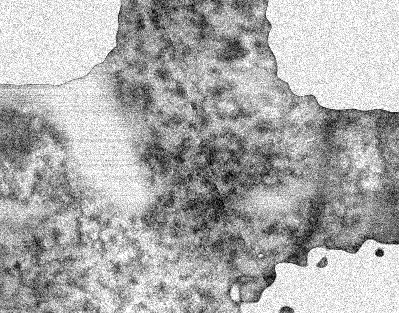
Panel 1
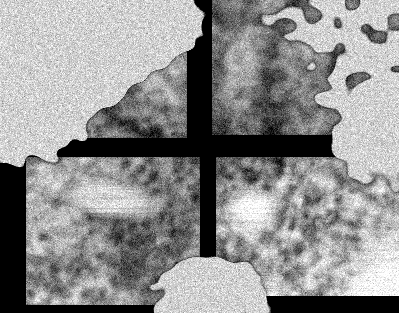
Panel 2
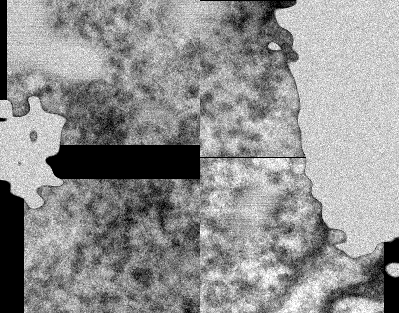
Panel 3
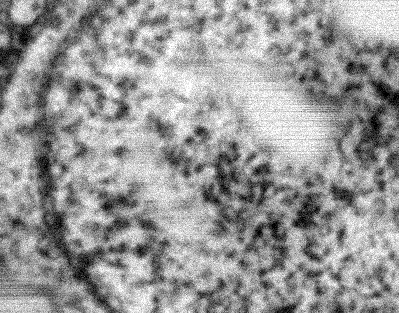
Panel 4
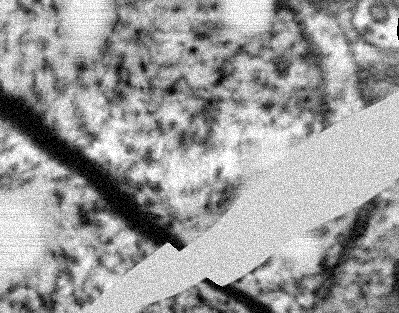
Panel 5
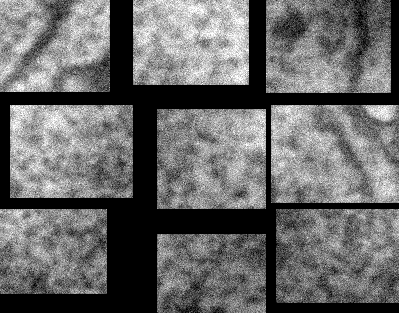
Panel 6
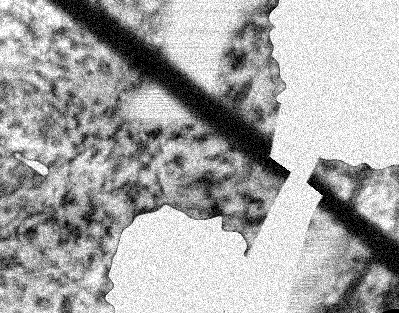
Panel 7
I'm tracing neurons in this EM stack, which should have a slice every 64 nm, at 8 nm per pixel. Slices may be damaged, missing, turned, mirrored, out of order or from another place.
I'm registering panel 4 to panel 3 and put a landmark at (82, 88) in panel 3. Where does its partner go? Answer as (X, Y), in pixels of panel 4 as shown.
(323, 100)

